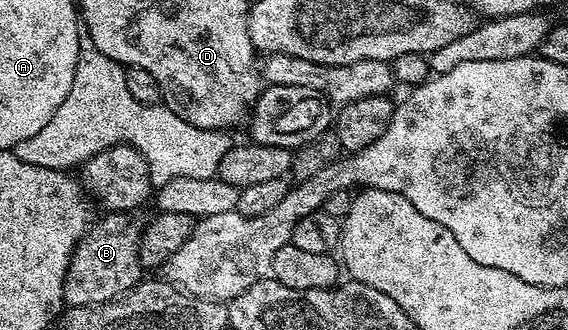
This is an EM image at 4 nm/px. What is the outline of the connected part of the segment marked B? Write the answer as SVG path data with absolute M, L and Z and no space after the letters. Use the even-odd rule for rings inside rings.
M142 209L104 213L104 218L100 222L98 219L76 244L63 289L63 301L67 306L96 306L102 302L111 302L139 285L145 273L139 255L141 236L149 221L148 215L143 213Z

